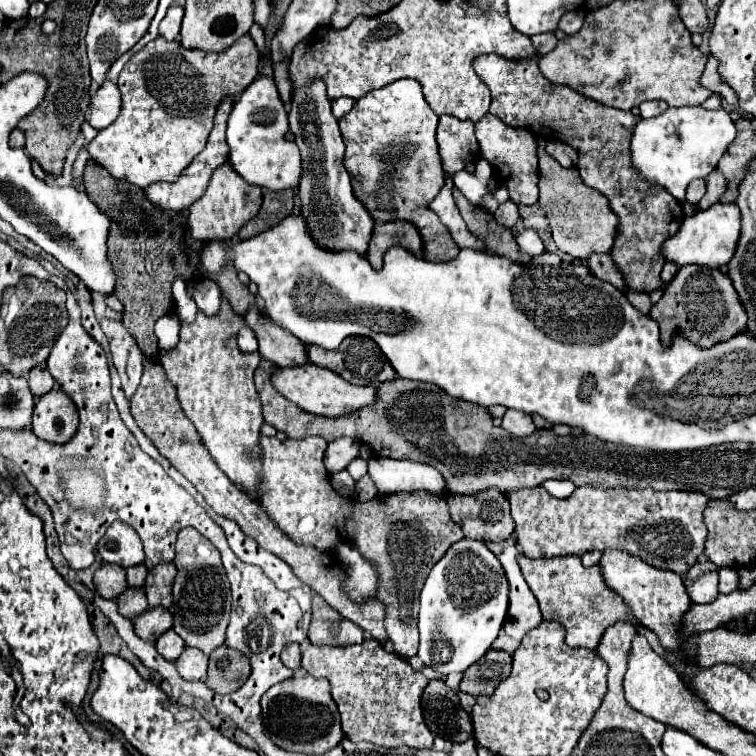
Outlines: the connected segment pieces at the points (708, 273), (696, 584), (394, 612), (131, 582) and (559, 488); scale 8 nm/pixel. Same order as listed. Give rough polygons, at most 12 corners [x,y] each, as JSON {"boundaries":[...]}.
{"boundaries":[[[688,264],[650,316],[712,346],[746,330],[728,274]],[[718,572],[700,574],[688,596],[694,604],[708,604],[718,596]],[[440,494],[356,502],[392,652],[418,650],[418,596],[464,538]],[[144,564],[126,568],[128,586],[142,588],[146,580]],[[546,480],[542,488],[556,498],[568,498],[576,486],[566,480]]]}

